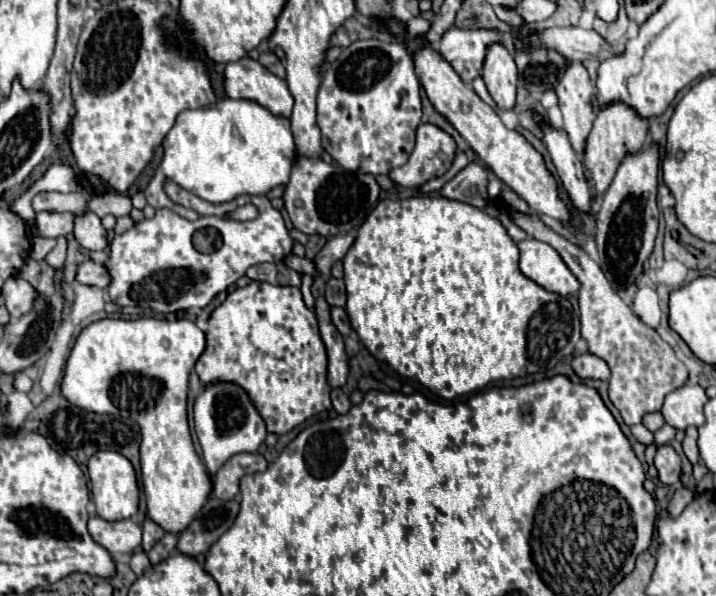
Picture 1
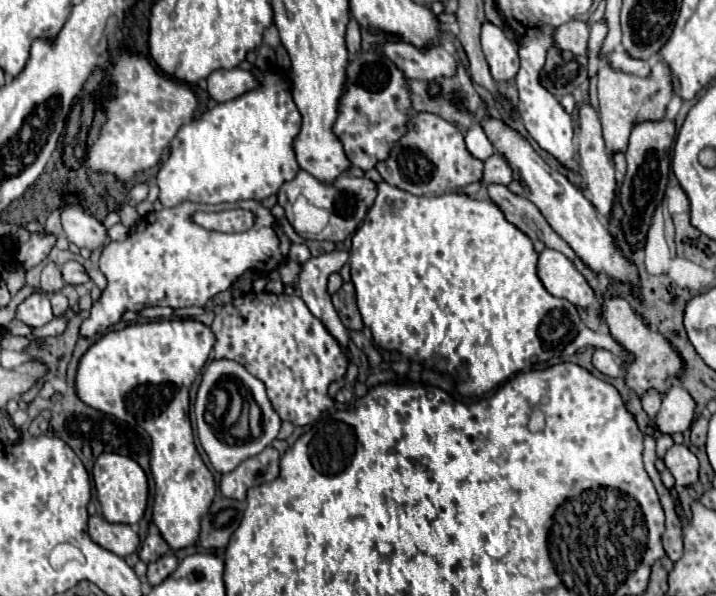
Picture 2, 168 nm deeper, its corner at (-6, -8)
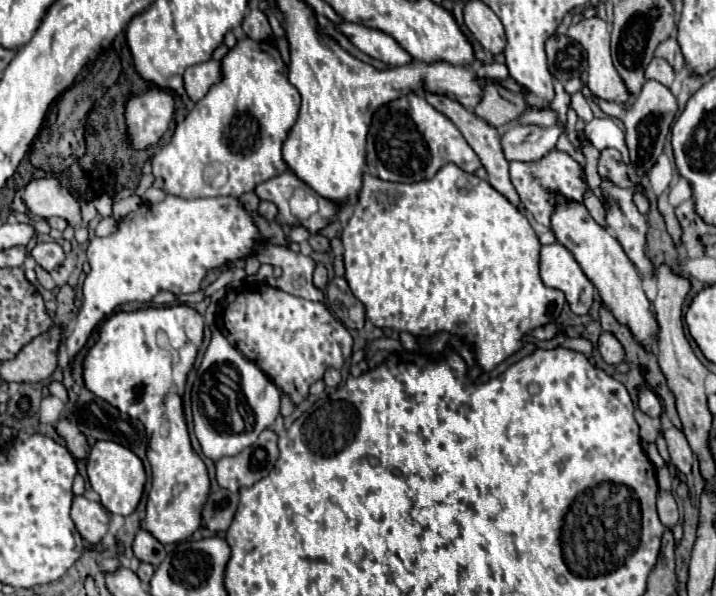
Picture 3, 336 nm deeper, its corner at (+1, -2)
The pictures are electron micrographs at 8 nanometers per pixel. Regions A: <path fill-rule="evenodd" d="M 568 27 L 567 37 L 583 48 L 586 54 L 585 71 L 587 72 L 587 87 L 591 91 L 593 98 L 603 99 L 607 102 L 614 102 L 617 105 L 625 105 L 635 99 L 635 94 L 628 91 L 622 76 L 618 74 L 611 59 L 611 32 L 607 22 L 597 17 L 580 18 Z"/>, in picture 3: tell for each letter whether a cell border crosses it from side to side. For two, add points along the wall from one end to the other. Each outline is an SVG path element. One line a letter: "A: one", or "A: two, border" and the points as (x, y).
A: one

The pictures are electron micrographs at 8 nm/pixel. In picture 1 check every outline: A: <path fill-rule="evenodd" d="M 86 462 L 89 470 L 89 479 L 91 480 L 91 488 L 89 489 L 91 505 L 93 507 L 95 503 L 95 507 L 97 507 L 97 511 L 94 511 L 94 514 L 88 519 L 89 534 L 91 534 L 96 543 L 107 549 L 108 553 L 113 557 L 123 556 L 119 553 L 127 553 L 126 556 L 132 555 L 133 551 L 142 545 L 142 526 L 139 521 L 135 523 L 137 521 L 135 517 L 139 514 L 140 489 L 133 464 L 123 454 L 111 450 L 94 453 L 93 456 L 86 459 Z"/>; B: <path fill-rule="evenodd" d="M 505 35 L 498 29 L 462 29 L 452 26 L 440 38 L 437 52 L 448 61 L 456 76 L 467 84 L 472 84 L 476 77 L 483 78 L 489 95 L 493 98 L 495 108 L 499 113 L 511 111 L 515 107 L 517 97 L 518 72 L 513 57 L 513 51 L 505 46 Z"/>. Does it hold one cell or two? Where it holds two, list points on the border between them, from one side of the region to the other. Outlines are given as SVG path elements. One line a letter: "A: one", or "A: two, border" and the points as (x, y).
A: two, border (93, 514), (111, 521), (123, 518), (134, 519)
B: two, border (503, 45), (494, 42), (487, 48), (480, 76)

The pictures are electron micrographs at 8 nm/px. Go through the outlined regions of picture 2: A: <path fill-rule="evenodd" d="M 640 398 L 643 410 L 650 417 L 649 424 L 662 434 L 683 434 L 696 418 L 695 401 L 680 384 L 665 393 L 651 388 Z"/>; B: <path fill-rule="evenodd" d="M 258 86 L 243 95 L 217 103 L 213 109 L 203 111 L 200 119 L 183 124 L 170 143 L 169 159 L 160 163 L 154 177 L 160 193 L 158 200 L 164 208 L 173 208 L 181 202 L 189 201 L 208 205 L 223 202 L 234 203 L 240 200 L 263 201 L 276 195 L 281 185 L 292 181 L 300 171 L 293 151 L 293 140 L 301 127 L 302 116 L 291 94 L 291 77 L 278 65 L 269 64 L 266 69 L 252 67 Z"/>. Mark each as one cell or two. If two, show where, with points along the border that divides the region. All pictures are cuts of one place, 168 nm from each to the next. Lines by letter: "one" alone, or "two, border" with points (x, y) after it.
A: two, border (665, 393), (654, 415), (655, 427)
B: one

